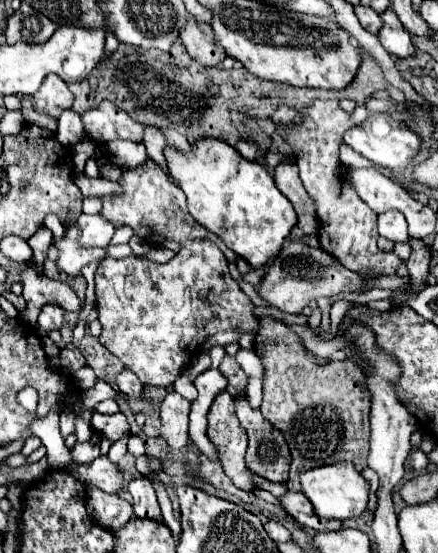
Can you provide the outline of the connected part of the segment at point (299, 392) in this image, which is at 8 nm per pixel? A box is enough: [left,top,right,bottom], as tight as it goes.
[255,316,369,490]

